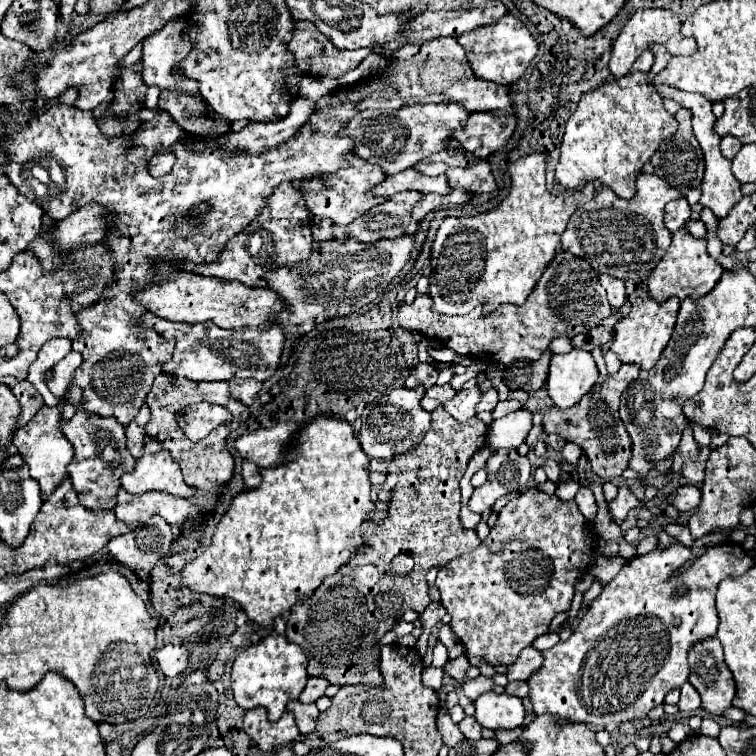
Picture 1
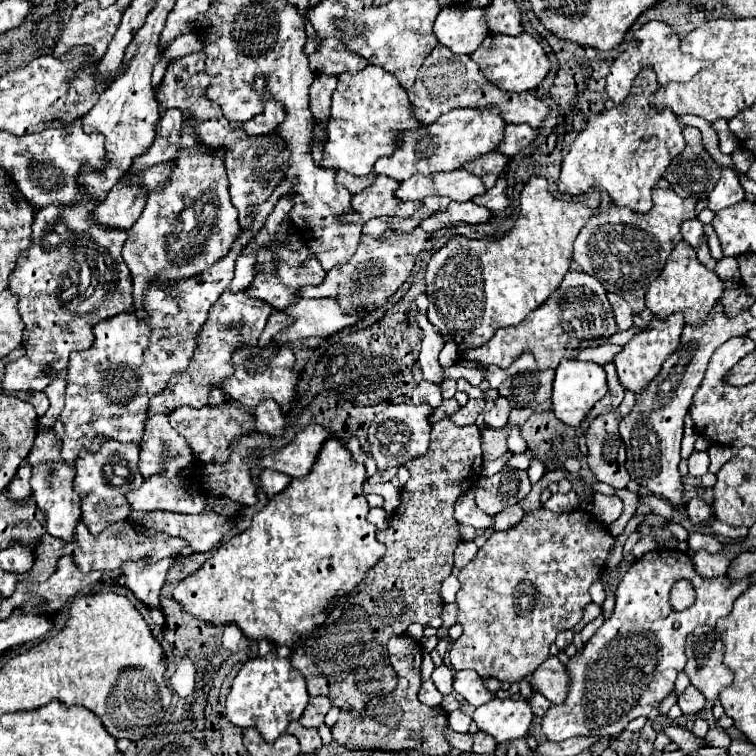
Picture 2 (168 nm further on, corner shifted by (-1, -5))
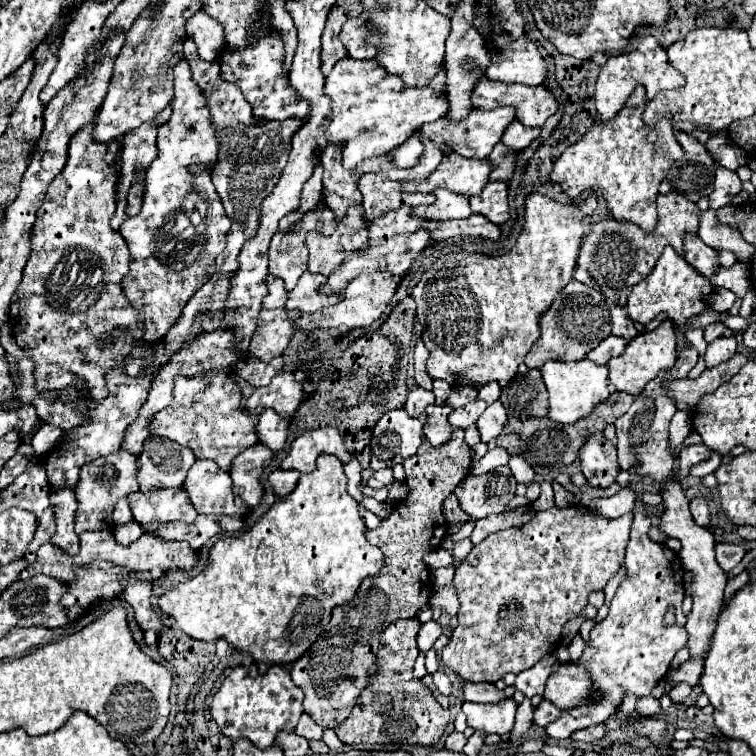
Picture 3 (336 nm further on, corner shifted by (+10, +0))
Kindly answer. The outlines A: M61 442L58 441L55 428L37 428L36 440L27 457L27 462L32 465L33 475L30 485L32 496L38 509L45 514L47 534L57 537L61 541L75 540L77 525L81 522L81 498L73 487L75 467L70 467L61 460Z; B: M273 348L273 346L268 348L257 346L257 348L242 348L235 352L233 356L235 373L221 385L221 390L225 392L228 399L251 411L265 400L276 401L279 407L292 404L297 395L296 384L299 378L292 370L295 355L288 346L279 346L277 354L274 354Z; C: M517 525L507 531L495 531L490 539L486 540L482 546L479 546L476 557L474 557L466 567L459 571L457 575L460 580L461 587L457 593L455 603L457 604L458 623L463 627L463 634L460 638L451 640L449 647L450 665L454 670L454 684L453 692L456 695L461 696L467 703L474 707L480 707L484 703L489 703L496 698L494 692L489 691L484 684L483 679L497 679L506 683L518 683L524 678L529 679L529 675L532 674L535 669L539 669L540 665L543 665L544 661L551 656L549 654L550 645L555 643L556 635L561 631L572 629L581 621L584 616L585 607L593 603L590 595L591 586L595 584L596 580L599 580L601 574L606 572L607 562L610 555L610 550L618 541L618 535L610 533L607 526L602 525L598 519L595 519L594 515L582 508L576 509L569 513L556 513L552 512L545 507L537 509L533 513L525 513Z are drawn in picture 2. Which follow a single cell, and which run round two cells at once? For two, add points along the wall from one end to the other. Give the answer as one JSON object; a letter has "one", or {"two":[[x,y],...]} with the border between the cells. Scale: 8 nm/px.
{"A":"one","B":"one","C":{"two":[[454,672],[462,669],[472,669],[483,678]]}}

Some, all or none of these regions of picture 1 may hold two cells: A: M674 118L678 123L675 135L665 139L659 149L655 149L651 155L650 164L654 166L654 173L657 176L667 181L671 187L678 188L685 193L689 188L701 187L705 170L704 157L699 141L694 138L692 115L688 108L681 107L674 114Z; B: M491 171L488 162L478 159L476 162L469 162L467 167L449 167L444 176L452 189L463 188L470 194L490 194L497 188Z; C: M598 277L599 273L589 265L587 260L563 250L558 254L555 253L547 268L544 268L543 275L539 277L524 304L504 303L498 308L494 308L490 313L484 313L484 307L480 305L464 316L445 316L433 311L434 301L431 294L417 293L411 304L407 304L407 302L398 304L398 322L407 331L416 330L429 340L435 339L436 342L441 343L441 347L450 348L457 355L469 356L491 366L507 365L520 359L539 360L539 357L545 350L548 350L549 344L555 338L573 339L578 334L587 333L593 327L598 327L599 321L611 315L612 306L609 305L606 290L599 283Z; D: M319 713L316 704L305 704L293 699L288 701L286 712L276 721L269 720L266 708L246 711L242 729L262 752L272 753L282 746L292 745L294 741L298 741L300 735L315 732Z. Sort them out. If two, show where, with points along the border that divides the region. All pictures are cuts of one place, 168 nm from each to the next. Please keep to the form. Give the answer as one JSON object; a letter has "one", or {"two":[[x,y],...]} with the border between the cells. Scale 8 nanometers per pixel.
{"A":"one","B":"one","C":"one","D":{"two":[[286,711],[289,710],[294,715],[294,721],[300,734]]}}

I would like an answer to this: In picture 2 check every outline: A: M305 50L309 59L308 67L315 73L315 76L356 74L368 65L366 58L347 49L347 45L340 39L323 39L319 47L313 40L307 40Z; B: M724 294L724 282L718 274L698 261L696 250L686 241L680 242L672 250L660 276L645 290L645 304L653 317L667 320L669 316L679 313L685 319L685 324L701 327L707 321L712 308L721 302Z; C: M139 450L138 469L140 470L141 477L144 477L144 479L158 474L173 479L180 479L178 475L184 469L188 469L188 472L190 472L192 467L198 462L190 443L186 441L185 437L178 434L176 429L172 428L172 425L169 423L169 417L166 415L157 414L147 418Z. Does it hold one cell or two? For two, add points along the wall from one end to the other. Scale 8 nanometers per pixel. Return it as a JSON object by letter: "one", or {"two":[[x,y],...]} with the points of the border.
{"A":"one","B":"one","C":"one"}

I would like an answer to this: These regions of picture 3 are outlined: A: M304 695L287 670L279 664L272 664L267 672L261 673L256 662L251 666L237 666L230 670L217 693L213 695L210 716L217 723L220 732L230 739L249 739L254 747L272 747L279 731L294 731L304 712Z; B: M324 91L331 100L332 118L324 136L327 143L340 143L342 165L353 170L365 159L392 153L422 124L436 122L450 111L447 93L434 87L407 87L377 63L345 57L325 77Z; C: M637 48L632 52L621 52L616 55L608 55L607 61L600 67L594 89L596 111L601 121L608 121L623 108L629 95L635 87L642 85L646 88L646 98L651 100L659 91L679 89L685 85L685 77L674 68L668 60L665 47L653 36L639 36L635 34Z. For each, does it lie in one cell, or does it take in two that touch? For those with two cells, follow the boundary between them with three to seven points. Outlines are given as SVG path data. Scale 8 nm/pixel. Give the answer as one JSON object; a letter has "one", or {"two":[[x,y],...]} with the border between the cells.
{"A":"one","B":"one","C":"one"}

